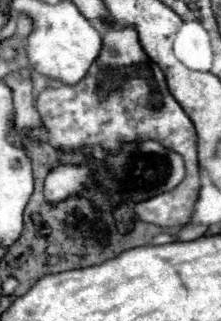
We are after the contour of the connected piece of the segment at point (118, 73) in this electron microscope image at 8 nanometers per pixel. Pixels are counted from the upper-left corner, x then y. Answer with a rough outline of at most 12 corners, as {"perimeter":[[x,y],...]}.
{"perimeter":[[108,26],[84,80],[46,88],[50,144],[92,156],[150,138],[186,178],[140,202],[156,226],[190,222],[196,130],[134,28]]}

